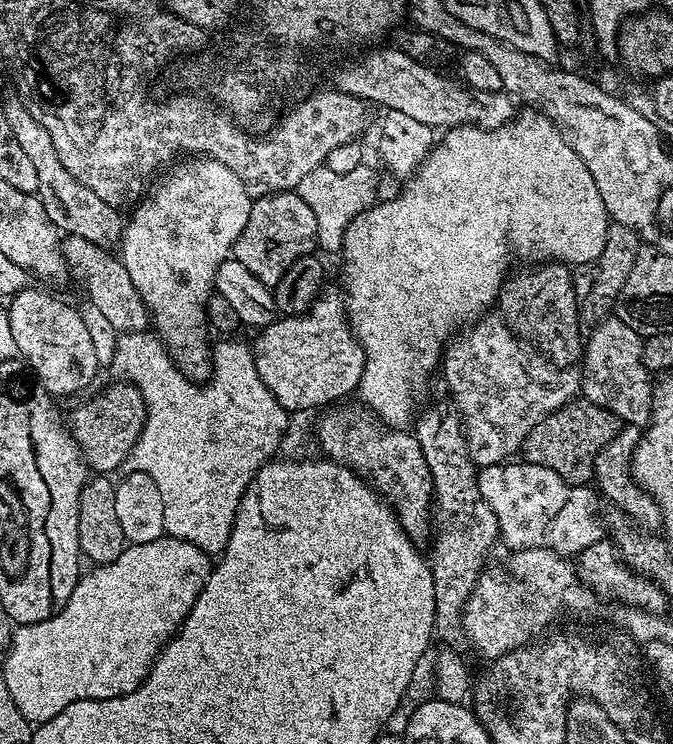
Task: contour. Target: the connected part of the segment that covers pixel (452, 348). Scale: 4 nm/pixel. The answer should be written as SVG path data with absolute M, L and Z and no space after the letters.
M496 314L481 316L447 341L442 353L442 372L443 368L451 403L456 405L460 425L464 427L468 456L477 469L503 464L515 457L512 455L523 449L526 434L530 434L538 422L554 414L554 410L577 399L580 392L581 373L575 367L560 368L550 363L532 345L515 336L504 319Z

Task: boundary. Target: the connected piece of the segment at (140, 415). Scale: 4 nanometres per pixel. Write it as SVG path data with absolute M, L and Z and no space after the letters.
M116 382L105 390L101 396L80 404L70 416L70 431L80 447L84 462L96 474L112 474L112 471L123 469L126 458L134 450L138 438L144 429L146 410L142 394L127 382Z

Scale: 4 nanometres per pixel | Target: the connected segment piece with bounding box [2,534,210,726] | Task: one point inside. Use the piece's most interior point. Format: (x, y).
(102, 644)

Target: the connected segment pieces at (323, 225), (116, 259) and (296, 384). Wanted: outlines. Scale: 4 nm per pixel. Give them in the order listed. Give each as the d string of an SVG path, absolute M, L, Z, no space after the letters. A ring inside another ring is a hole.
M364 162L346 173L335 173L334 170L321 166L310 170L310 174L302 178L295 192L302 198L302 202L306 202L306 206L310 206L310 210L314 210L314 219L318 222L317 245L336 254L344 246L346 226L350 226L350 222L357 214L372 207L377 199L376 176Z
M70 235L63 237L62 247L71 279L76 279L84 287L84 292L88 295L87 303L98 307L117 333L142 332L149 327L148 308L142 302L138 290L134 290L134 281L119 255L113 254L109 249L99 248L94 242L86 242L86 238Z
M321 291L312 307L301 316L280 316L265 328L259 329L256 344L251 345L254 366L258 366L258 378L266 382L266 390L278 398L278 402L289 414L308 412L311 408L327 409L357 391L364 369L364 351L356 340L356 333L348 322L346 300L339 291Z

